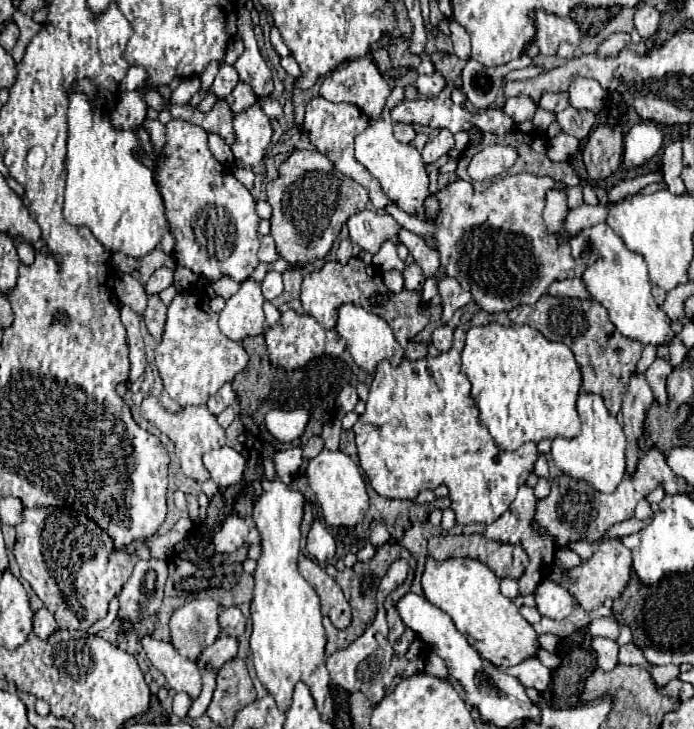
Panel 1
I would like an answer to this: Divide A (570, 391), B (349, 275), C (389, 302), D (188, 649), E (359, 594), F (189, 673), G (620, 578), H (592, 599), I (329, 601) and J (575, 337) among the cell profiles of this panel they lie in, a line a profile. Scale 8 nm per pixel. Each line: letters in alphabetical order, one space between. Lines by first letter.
A
B C
D
E
F
G H
I
J

